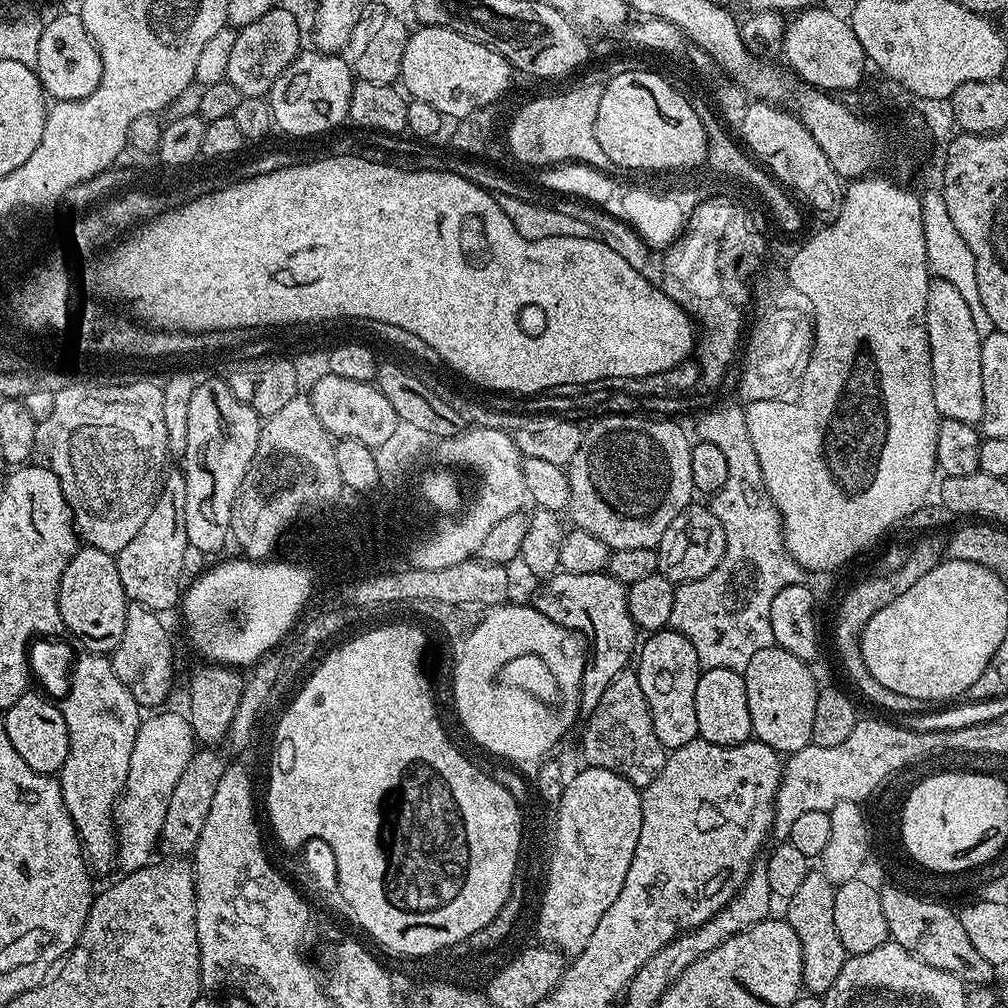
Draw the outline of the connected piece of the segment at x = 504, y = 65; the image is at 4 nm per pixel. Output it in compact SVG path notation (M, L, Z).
M420 26L409 35L406 42L406 54L402 54L402 70L399 83L404 84L403 91L411 99L430 102L434 110L443 115L456 115L459 118L468 117L479 108L487 108L495 105L500 95L512 84L514 69L502 54L466 38L449 28L430 28Z

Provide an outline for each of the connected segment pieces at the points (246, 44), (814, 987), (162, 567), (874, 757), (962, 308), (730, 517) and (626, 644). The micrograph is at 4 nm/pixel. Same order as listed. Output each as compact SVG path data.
M277 6L271 8L258 22L250 22L245 28L239 29L231 47L227 72L227 81L240 91L241 97L264 96L272 89L273 82L300 55L300 24L296 16L288 8Z
M810 870L806 874L805 880L802 881L802 886L798 886L798 890L794 890L794 894L787 897L786 900L786 904L788 904L787 922L794 930L794 934L798 934L798 942L802 946L803 987L812 994L826 993L830 990L830 986L834 986L834 978L838 978L846 959L842 938L838 938L838 930L834 930L835 897L836 888L825 878L823 871Z
M165 471L164 485L156 499L154 510L150 510L146 522L142 522L142 530L138 530L138 534L134 534L134 538L130 538L130 542L126 542L126 546L122 546L122 550L115 553L118 578L122 578L122 590L128 595L129 601L140 604L157 614L164 614L167 608L175 609L179 605L182 593L180 575L184 572L184 555L189 555L190 552L186 538L186 518L184 517L186 478L183 471L172 471Z
M857 719L850 738L838 746L818 746L807 744L802 750L791 753L783 761L782 775L776 795L776 818L772 822L772 832L787 838L790 826L806 810L831 812L838 802L856 802L857 797L865 799L865 793L873 788L884 776L902 760L890 758L890 730L892 722L885 720Z
M933 279L928 290L926 302L926 330L928 331L928 345L932 359L932 385L934 386L934 406L940 411L943 419L958 418L958 422L979 425L984 413L984 399L982 398L982 343L981 334L970 312L966 299L958 294L948 281Z
M735 403L732 404L702 413L696 420L695 434L706 442L714 442L714 446L718 446L718 450L722 450L722 454L726 457L728 477L722 490L714 493L710 501L711 510L718 518L718 522L722 522L722 530L726 534L722 562L714 566L714 570L710 570L706 578L689 584L676 585L674 608L670 610L668 622L671 631L682 633L690 640L690 646L698 650L701 669L733 668L734 671L743 673L746 662L750 662L750 658L754 658L758 650L773 647L770 606L774 603L778 590L786 590L786 586L791 584L805 583L806 570L798 562L794 562L786 550L780 511L769 498L768 491L764 489L762 466L758 466L758 454L754 454L754 442L750 442L750 430L746 430L744 409Z
M560 570L541 584L544 585L536 596L534 607L551 621L590 637L590 659L582 674L579 705L581 713L590 713L598 706L598 698L606 694L606 686L629 667L638 648L638 629L628 613L628 589L607 571L570 574Z

